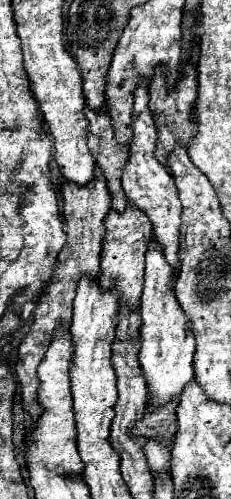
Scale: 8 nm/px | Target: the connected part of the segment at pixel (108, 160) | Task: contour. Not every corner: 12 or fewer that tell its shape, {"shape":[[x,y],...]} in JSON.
{"shape":[[90,111],[88,147],[108,181],[112,209],[128,205],[120,179],[128,149],[112,131],[108,111]]}

